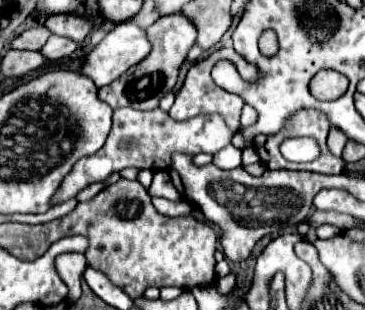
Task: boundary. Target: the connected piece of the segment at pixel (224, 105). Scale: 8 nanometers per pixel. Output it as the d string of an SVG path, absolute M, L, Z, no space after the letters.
M232 46L228 48L220 48L216 52L212 52L208 58L200 60L198 64L194 64L190 70L188 70L188 76L184 80L184 86L182 90L176 94L176 102L174 106L170 108L170 116L174 120L188 120L188 118L194 118L194 116L206 116L206 114L220 114L224 120L226 120L226 126L232 130L232 132L238 132L240 130L240 114L242 114L242 106L244 106L244 100L238 96L238 94L230 94L226 90L222 90L220 86L216 86L210 78L210 70L212 70L212 64L216 64L218 60L232 60L240 72L240 76L248 82L254 82L258 80L258 68L254 64L248 64Z

